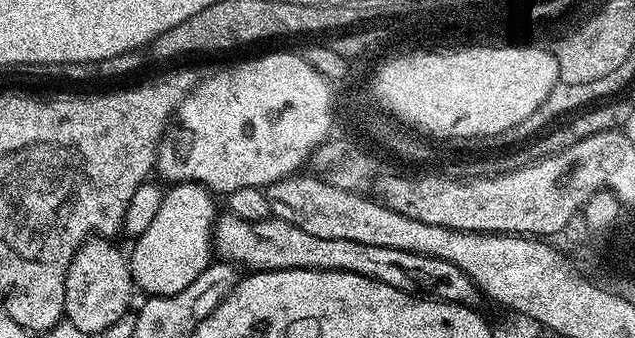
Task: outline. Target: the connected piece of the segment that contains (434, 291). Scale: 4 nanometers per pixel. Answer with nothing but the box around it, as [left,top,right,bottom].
[212,212,482,307]

